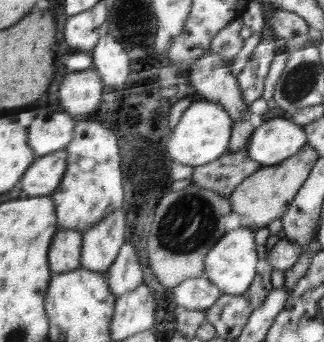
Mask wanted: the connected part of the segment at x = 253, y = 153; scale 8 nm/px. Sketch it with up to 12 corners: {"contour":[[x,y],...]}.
{"contour":[[272,113],[254,128],[247,153],[263,166],[294,157],[304,127]]}

